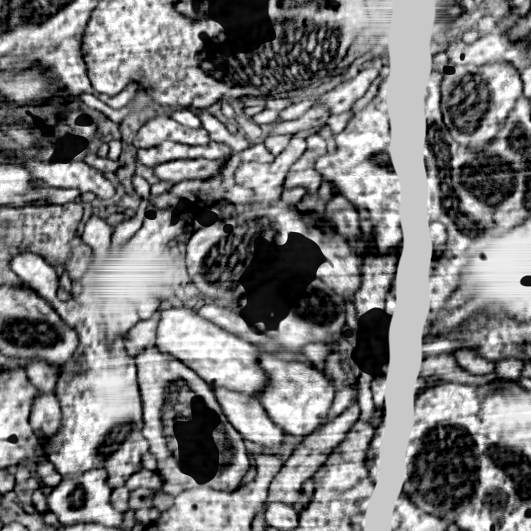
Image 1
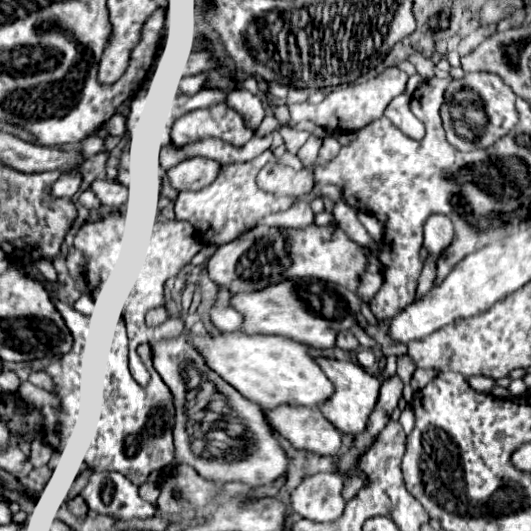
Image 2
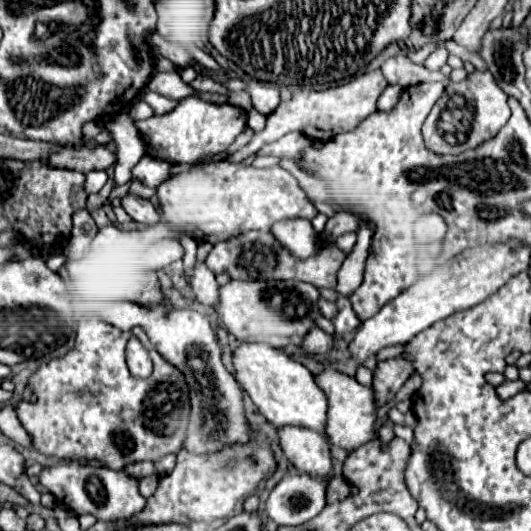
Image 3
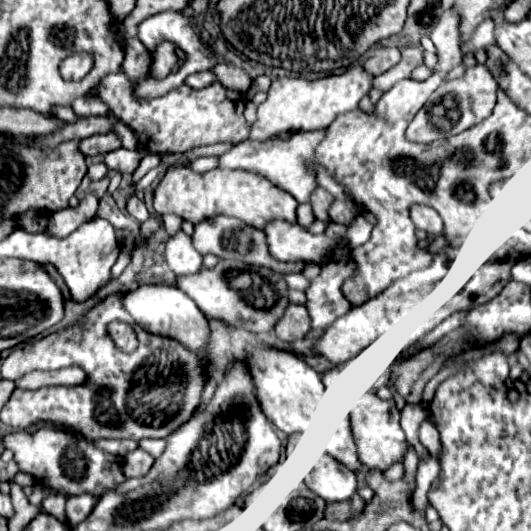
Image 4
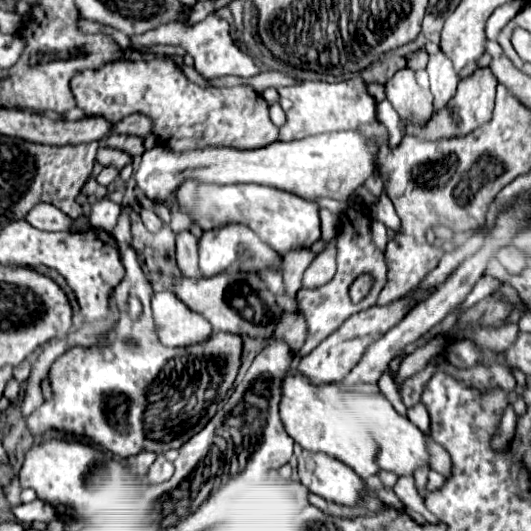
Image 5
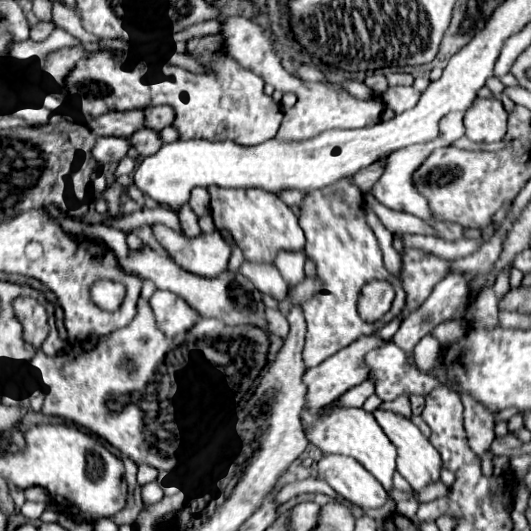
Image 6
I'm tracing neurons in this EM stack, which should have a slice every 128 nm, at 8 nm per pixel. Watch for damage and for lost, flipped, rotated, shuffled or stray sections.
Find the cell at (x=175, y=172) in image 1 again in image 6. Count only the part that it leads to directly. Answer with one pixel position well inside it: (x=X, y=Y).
(x=109, y=149)

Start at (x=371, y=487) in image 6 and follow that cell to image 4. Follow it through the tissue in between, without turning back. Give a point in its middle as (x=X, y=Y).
(x=327, y=479)

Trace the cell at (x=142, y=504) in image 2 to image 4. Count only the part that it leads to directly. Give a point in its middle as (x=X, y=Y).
(x=64, y=463)

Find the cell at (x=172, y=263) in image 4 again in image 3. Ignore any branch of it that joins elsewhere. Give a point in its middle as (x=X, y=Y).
(x=202, y=282)

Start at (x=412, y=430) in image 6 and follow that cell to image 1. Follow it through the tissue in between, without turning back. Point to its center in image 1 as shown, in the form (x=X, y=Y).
(x=300, y=400)

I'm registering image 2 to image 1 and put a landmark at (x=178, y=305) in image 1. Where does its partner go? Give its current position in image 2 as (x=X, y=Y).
(x=200, y=321)

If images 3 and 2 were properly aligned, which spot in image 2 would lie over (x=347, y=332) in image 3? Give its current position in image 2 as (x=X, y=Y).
(x=364, y=328)

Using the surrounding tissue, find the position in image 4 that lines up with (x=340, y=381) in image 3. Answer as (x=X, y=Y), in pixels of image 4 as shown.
(x=328, y=369)

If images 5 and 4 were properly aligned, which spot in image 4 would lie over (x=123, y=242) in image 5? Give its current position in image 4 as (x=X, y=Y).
(x=115, y=235)

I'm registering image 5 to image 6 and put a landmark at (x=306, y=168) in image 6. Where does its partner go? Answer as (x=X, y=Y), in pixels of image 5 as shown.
(x=325, y=170)

